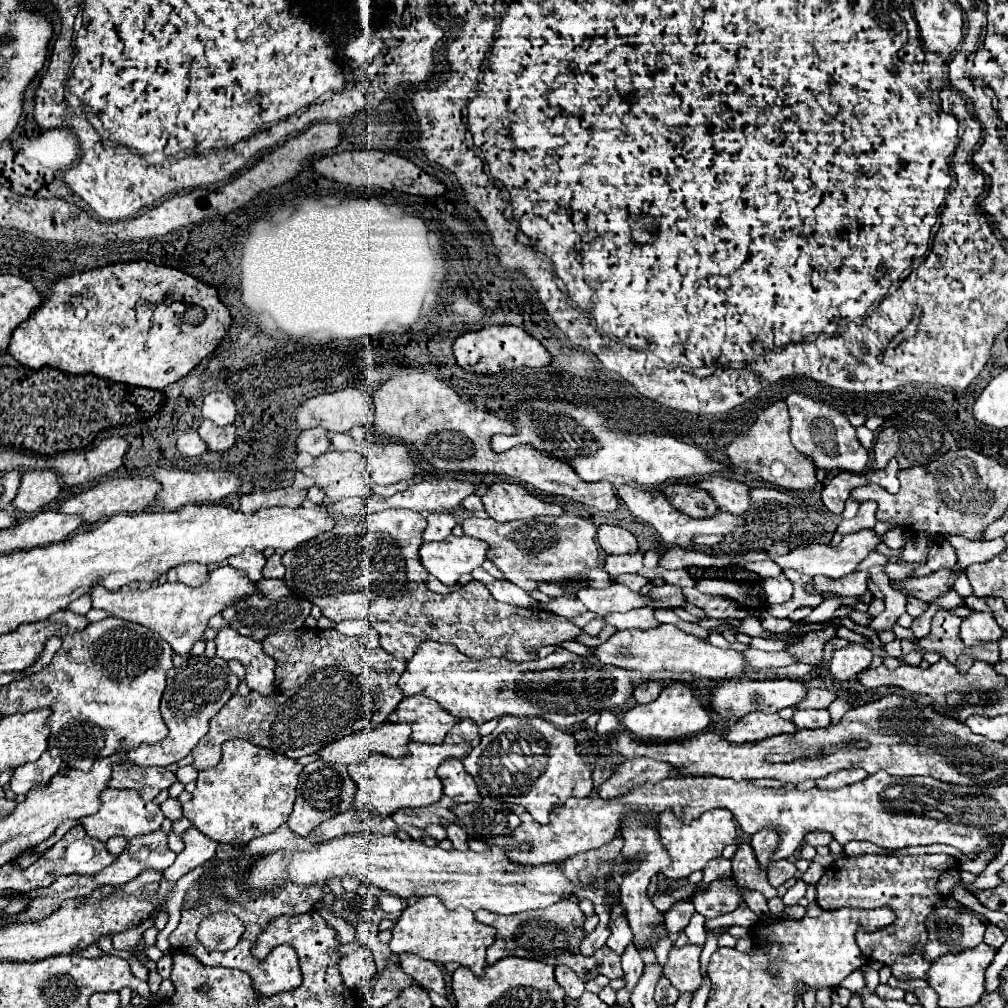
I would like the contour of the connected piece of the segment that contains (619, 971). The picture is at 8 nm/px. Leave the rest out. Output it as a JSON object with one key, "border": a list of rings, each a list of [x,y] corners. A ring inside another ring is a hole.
{"border":[[[560,900],[546,910],[512,914],[512,916],[480,912],[480,922],[496,928],[496,942],[488,948],[486,960],[488,960],[488,964],[494,964],[506,956],[520,956],[520,958],[528,958],[528,960],[542,960],[542,962],[548,962],[550,966],[564,964],[564,966],[572,968],[584,982],[596,978],[598,974],[604,974],[610,980],[622,978],[624,972],[621,957],[612,950],[608,950],[608,946],[602,946],[592,956],[580,954],[584,920],[586,920],[586,916],[582,914],[582,910],[578,910],[578,902],[570,902],[570,900]],[[534,914],[536,914],[536,920],[530,920]]]}

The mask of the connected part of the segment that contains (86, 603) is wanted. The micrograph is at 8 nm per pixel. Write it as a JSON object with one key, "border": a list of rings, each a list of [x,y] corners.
{"border":[[[86,594],[72,602],[66,608],[66,610],[70,610],[77,614],[86,615],[91,608],[92,608],[91,598],[88,594]]]}

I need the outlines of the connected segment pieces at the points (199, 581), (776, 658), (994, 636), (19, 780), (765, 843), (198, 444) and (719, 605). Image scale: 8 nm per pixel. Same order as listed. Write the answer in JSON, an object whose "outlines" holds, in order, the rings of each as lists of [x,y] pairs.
{"outlines":[[[[182,564],[168,572],[168,582],[182,582],[186,586],[202,586],[208,578],[208,568],[202,564]]],[[[746,648],[742,654],[744,654],[746,664],[752,666],[752,668],[796,664],[796,660],[788,652],[784,652],[784,650],[782,652],[762,652],[762,650],[754,650],[754,648]]],[[[972,612],[962,620],[960,640],[966,646],[978,646],[984,642],[998,642],[1004,630],[996,624],[990,612]]],[[[44,752],[36,762],[28,762],[20,768],[16,768],[12,780],[10,780],[10,790],[18,794],[26,794],[34,786],[46,786],[50,778],[58,772],[62,764],[62,758],[50,756],[50,752]]],[[[760,830],[758,834],[752,836],[752,850],[756,854],[756,860],[760,862],[760,866],[766,866],[770,860],[770,852],[776,848],[776,842],[780,842],[776,830]]],[[[186,432],[178,438],[178,450],[184,454],[184,456],[190,456],[190,458],[196,458],[196,456],[202,456],[208,448],[204,444],[204,440],[198,436],[198,432]]],[[[682,588],[682,592],[690,604],[702,608],[710,618],[718,618],[718,620],[732,620],[732,618],[744,620],[744,618],[748,618],[748,610],[740,608],[738,602],[734,602],[734,600],[726,600],[722,596],[708,596],[696,588]]]]}

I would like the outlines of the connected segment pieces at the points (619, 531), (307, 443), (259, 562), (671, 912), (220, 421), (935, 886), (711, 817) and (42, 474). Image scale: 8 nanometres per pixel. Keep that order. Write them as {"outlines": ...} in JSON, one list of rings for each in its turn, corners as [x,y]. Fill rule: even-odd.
{"outlines":[[[[602,524],[598,528],[598,542],[606,554],[628,554],[638,550],[636,536],[618,526]]],[[[322,428],[304,430],[304,432],[300,432],[300,436],[296,440],[296,448],[298,448],[298,452],[308,452],[310,456],[316,458],[330,448],[330,436]]],[[[252,548],[228,558],[228,564],[238,568],[238,570],[244,570],[248,574],[248,578],[262,578],[262,568],[266,564],[266,558],[262,552],[256,552]]],[[[678,901],[665,913],[665,927],[668,933],[679,933],[690,922],[695,912],[693,903]]],[[[212,392],[202,402],[202,416],[218,426],[228,426],[234,422],[236,406],[232,398],[224,392]]],[[[862,854],[856,858],[840,858],[836,860],[828,870],[824,870],[822,878],[816,884],[816,902],[822,910],[836,910],[836,908],[864,908],[864,910],[872,910],[878,906],[890,906],[898,918],[892,926],[884,928],[882,932],[858,932],[856,934],[856,943],[859,946],[862,954],[870,960],[876,960],[890,966],[892,974],[896,978],[902,978],[902,974],[908,974],[911,979],[925,979],[927,971],[931,966],[931,962],[926,961],[920,950],[926,942],[926,926],[924,920],[926,916],[934,910],[932,904],[936,904],[942,898],[948,898],[952,888],[956,886],[964,886],[964,882],[960,882],[960,868],[958,862],[952,856],[946,854],[936,854],[936,856],[886,856],[886,854],[878,854],[878,856],[870,856],[870,854]],[[916,948],[916,952],[912,956],[908,956],[906,952]]],[[[724,808],[708,810],[692,824],[680,822],[670,810],[666,810],[664,814],[660,814],[658,834],[660,834],[660,842],[662,842],[664,850],[668,852],[670,860],[672,860],[672,864],[660,872],[670,880],[682,880],[682,878],[688,878],[696,870],[704,870],[704,866],[712,858],[718,858],[728,844],[736,842],[736,822],[734,822],[732,814]]],[[[28,470],[22,474],[20,490],[12,504],[20,512],[36,512],[48,502],[52,502],[58,492],[58,478],[52,470]]]]}

